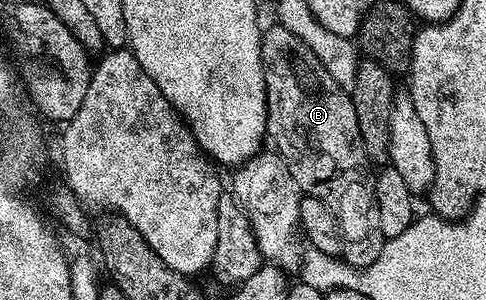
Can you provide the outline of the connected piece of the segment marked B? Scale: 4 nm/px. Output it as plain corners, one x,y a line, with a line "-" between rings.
271,24
262,30
260,60
266,89
266,138
274,141
273,149
284,160
299,191
332,208
342,241
342,261
355,268
372,264
372,260
380,256
386,238
380,232
380,208
376,208
372,163
366,155
364,140
360,140
360,124
356,124
356,108
349,93
324,72
324,64
312,56
304,40
292,36
292,32
283,26

